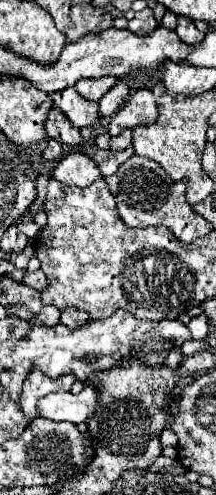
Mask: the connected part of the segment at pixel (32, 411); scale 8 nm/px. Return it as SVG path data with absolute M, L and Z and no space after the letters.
M33 368L23 384L23 392L21 392L21 408L23 414L33 420L39 416L37 412L37 402L39 398L47 396L49 392L57 392L57 390L71 390L71 384L75 382L73 374L63 374L59 378L49 378L45 376L39 368Z

